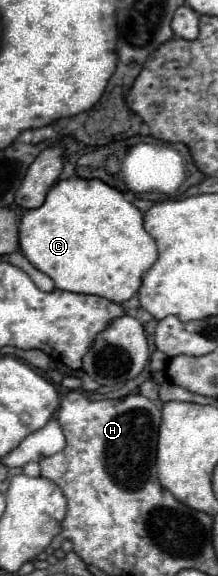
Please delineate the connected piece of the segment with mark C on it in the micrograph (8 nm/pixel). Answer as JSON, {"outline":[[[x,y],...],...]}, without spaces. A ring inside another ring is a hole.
{"outline":[[[69,178],[57,182],[45,196],[43,206],[27,210],[19,224],[19,246],[21,254],[49,278],[53,278],[59,290],[103,296],[115,304],[129,300],[141,286],[143,274],[155,264],[157,246],[155,240],[143,228],[143,214],[125,200],[125,196],[93,178]]]}

